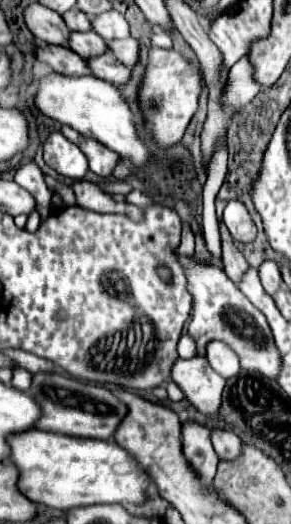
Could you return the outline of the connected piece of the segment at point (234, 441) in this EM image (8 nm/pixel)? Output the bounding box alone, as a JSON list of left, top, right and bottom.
[212,430,242,460]

